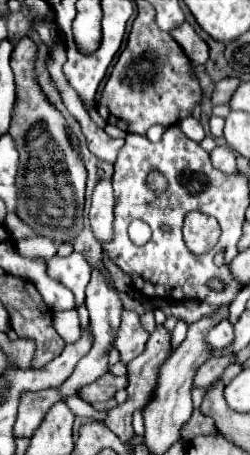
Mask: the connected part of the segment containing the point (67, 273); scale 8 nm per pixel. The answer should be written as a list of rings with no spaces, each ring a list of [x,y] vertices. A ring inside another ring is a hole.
[[[72,253],[68,257],[52,257],[48,261],[48,275],[66,285],[76,297],[76,309],[86,299],[86,285],[90,281],[90,265],[84,261],[80,253]]]

